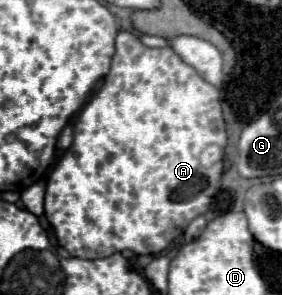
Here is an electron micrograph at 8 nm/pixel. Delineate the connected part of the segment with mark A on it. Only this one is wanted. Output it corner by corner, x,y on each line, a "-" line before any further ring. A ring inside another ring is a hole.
118,32
116,54
112,58
112,68
110,68
108,76
104,78
104,86
78,114
78,120
74,124
74,142
48,176
44,214
46,214
48,222
54,226
60,246
64,250
68,250
70,256
90,258
90,260
112,256
114,252
122,252
122,250
132,250
134,254
160,254
160,252
164,252
170,246
170,242
174,238
178,238
196,216
202,216
208,212
210,202
220,188
220,178
224,172
224,154
222,152
224,152
226,140
228,140
228,136
226,136
226,124
222,118
218,88
208,84
202,76
198,76
198,72
192,66
184,64
174,54
172,48
146,48
134,34
-
204,150
220,150
220,160
214,164
206,164
206,158
202,158

